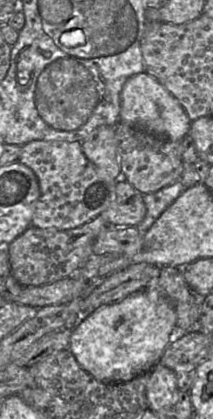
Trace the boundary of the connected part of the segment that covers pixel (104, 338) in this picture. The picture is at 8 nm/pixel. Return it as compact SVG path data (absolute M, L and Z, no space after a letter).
M140 290L118 302L103 305L86 317L72 330L69 351L96 380L109 384L127 382L148 373L159 361L172 341L172 334L175 336L176 321L177 315L169 300L158 291Z

